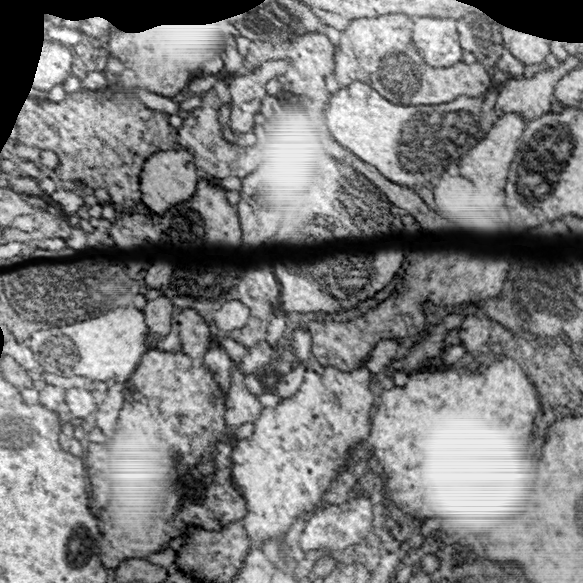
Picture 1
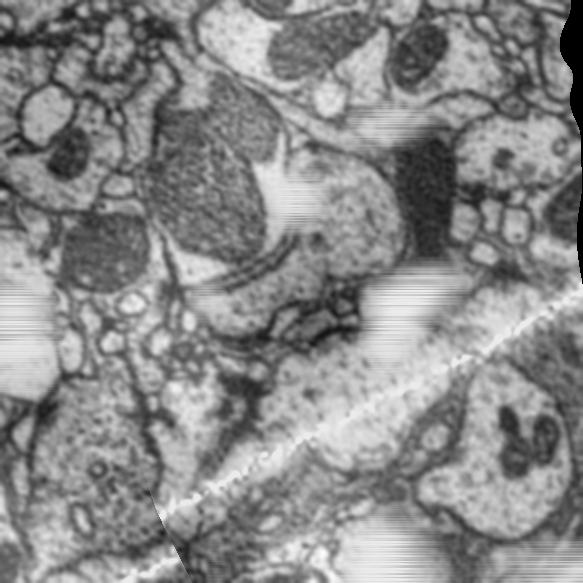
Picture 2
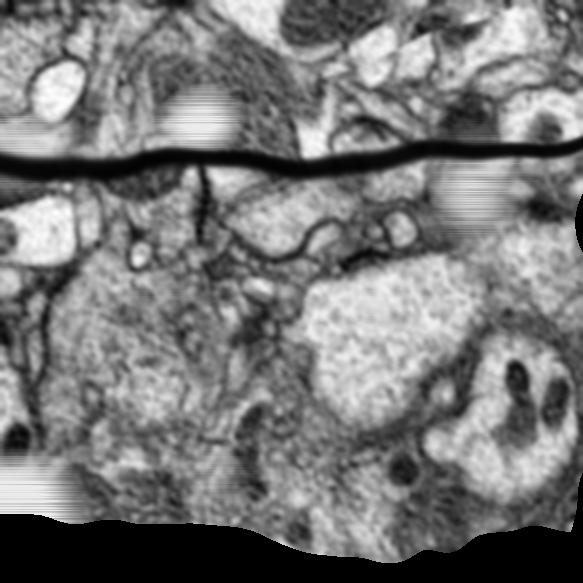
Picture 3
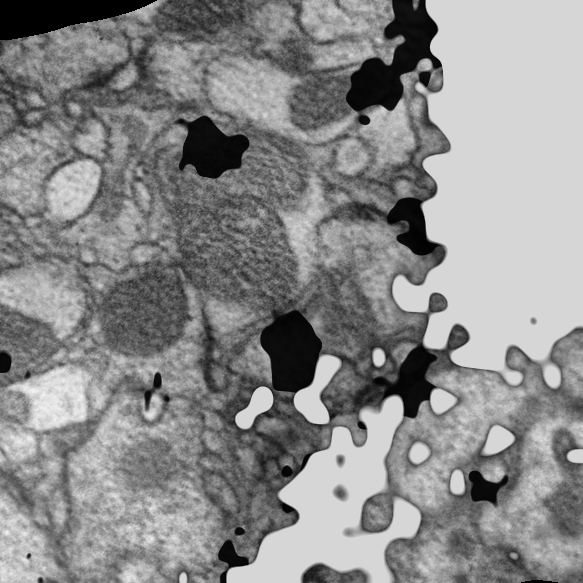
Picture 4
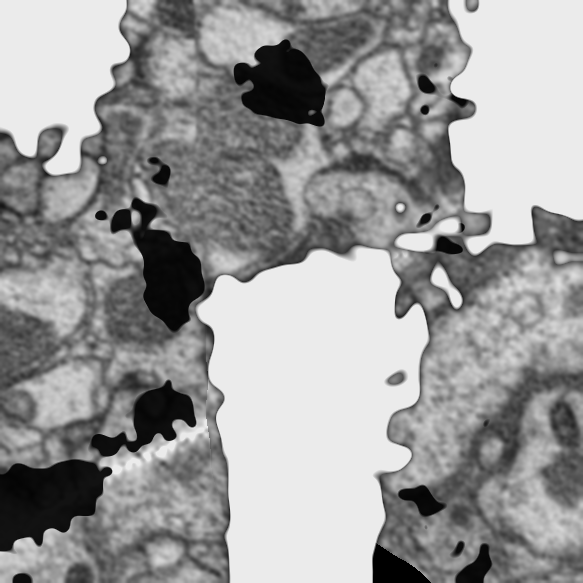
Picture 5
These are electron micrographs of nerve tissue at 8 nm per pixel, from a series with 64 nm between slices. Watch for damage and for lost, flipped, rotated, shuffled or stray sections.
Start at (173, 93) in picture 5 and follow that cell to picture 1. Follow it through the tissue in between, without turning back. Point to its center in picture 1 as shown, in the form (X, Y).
(311, 59)

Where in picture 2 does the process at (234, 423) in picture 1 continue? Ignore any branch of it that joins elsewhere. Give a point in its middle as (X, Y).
(99, 256)

